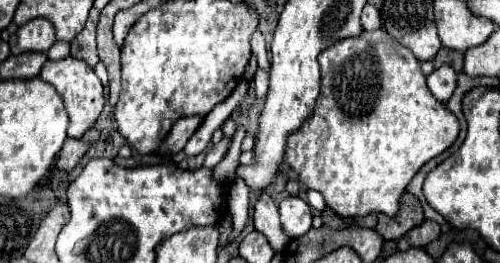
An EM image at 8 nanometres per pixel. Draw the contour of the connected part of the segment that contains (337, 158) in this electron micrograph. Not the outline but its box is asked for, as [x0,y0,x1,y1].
[287,30,459,218]

